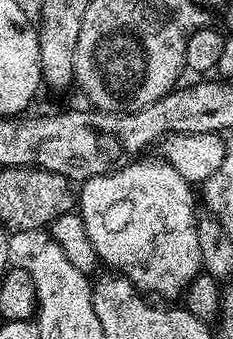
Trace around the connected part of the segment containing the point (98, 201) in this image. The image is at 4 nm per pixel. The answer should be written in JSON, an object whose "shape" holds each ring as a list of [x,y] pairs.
{"shape":[[[137,159],[115,172],[107,172],[83,181],[79,185],[78,211],[82,222],[86,222],[86,234],[90,234],[90,242],[94,242],[97,257],[112,267],[109,269],[128,277],[145,294],[176,298],[188,287],[188,283],[202,272],[202,250],[198,250],[196,225],[198,200],[197,197],[196,200],[192,197],[193,185],[189,184],[186,178],[182,178],[182,174],[178,174],[178,170],[174,170],[174,166],[170,166],[167,160],[144,159]]]}

